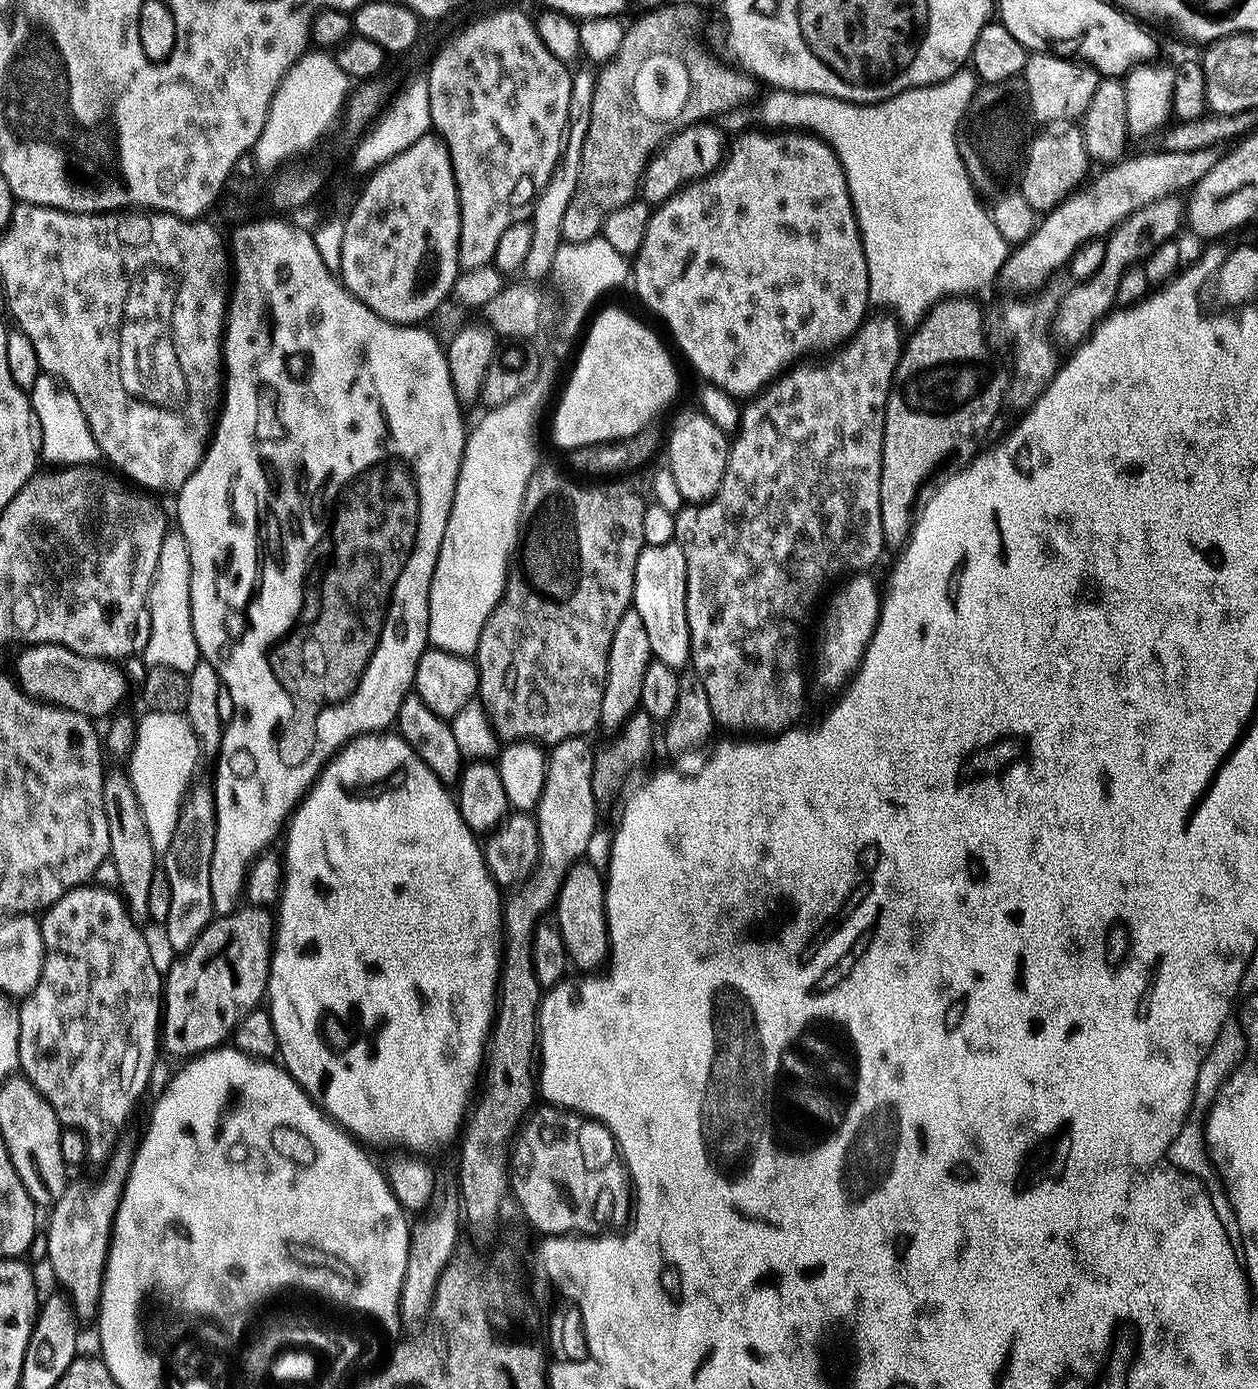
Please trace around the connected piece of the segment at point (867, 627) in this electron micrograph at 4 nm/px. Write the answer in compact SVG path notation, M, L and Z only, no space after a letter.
M857 574L851 577L843 585L845 588L833 598L832 605L829 606L828 613L824 616L824 633L820 636L820 661L816 664L816 680L824 688L843 689L860 669L860 663L863 662L866 650L874 638L876 627L880 621L882 592L881 589L876 589L872 578L868 574Z

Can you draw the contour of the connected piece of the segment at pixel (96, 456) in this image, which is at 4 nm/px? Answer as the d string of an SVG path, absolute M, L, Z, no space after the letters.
M41 374L38 382L34 382L30 399L42 430L40 455L45 465L78 468L101 463L100 447L90 430L90 422L86 422L86 414L70 389L64 387L56 377Z

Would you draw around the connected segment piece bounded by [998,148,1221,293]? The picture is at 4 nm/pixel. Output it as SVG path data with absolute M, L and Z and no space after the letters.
M1203 148L1186 154L1157 151L1157 156L1136 156L1125 158L1119 164L1109 167L1108 172L1096 188L1081 191L1064 201L1051 214L1043 217L1034 235L1025 244L1019 245L1009 255L1006 266L1000 272L999 283L1012 292L1039 293L1044 283L1059 268L1067 269L1081 247L1092 241L1103 241L1128 216L1139 208L1150 206L1168 196L1191 193L1218 166L1221 153L1214 148Z

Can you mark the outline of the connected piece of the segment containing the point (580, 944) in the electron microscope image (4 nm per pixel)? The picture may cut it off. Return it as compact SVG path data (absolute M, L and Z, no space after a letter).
M578 862L568 871L560 895L557 896L556 915L558 914L557 927L560 936L567 946L571 965L584 974L599 971L611 955L611 944L608 936L608 917L605 906L607 885L603 875L589 862Z

